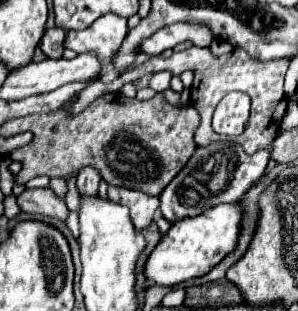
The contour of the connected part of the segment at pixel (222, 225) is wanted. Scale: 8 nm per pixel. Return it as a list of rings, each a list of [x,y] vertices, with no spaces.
[[[234,203],[234,205],[218,205],[198,217],[188,217],[172,223],[174,227],[170,227],[166,235],[162,235],[162,239],[146,259],[144,265],[146,279],[154,285],[174,287],[188,279],[206,275],[236,247],[240,219],[242,219],[242,207]]]

